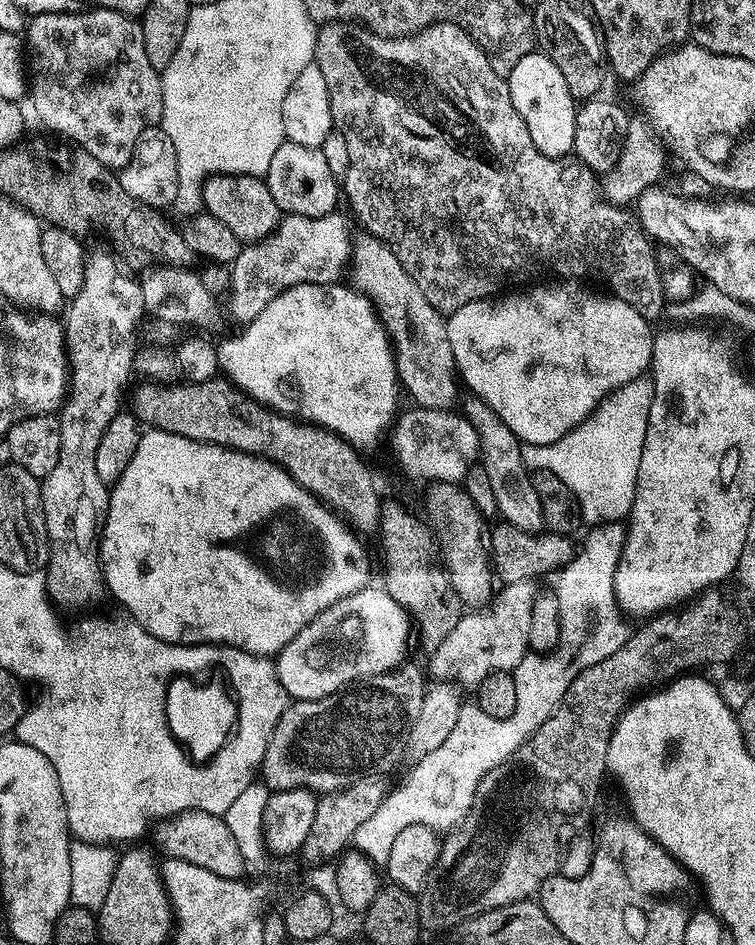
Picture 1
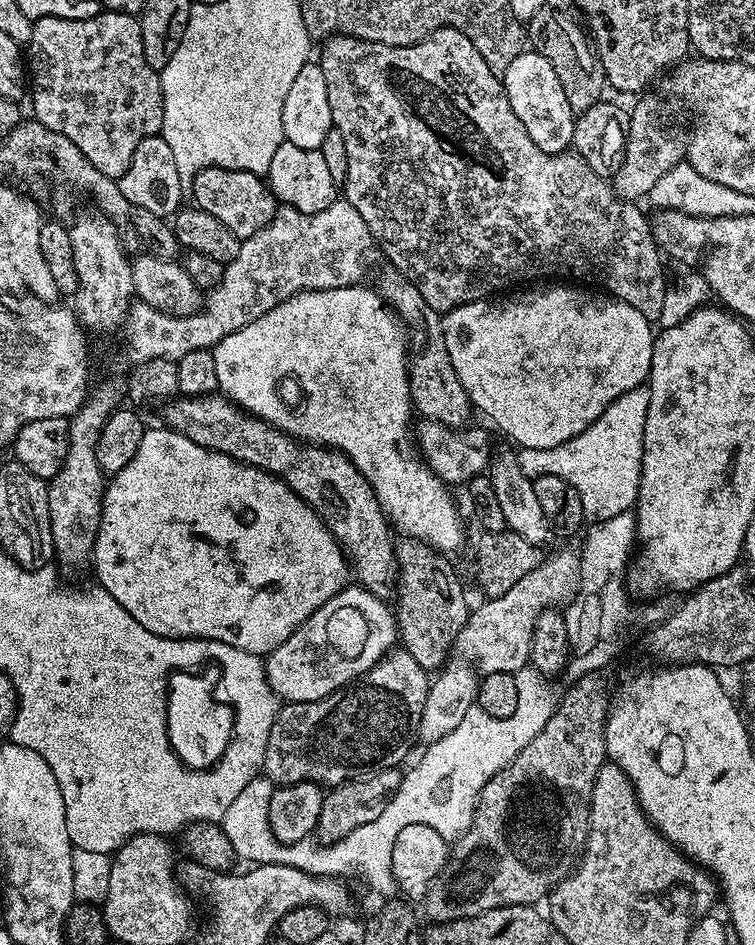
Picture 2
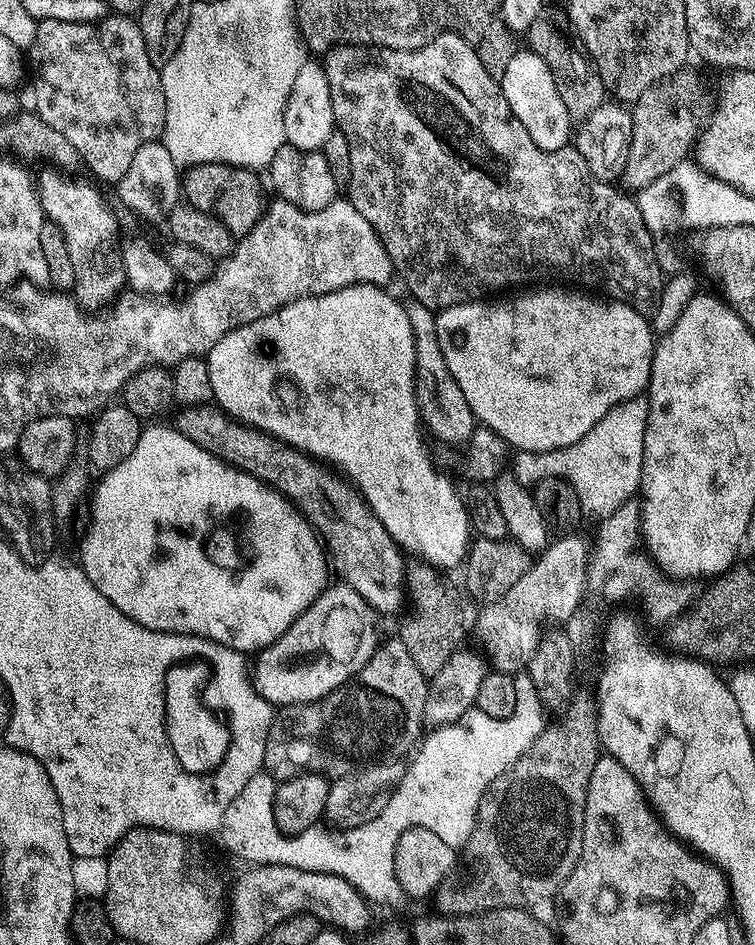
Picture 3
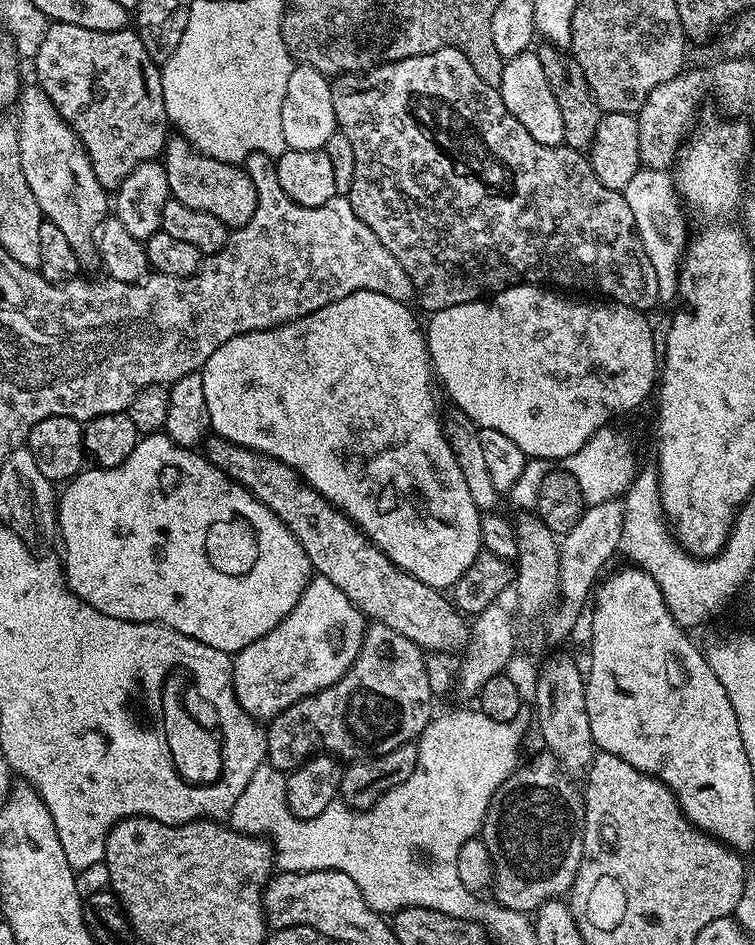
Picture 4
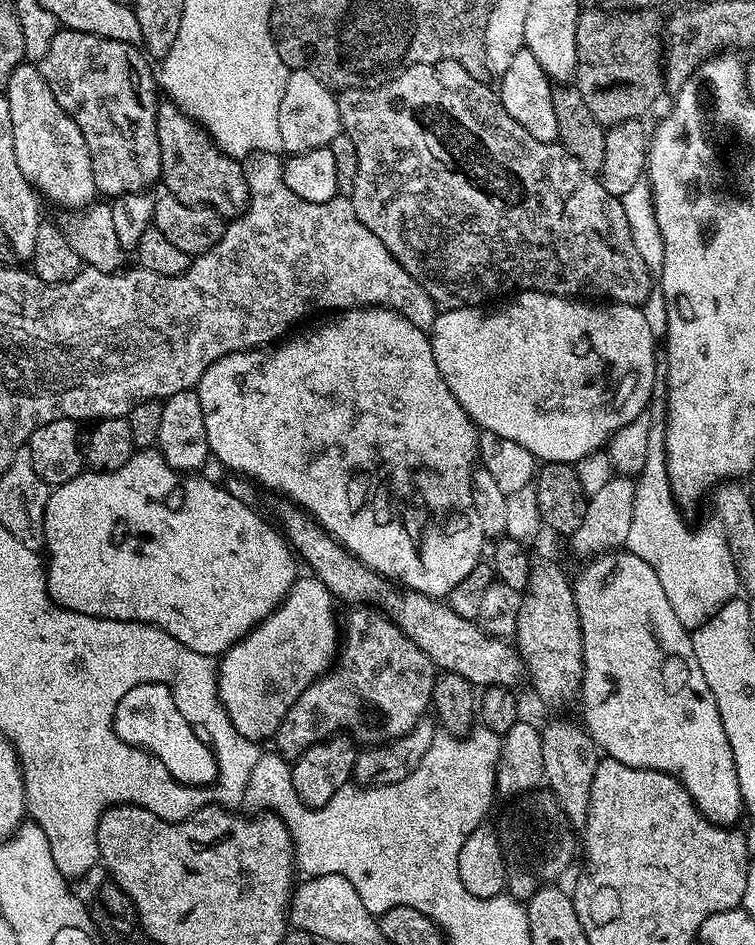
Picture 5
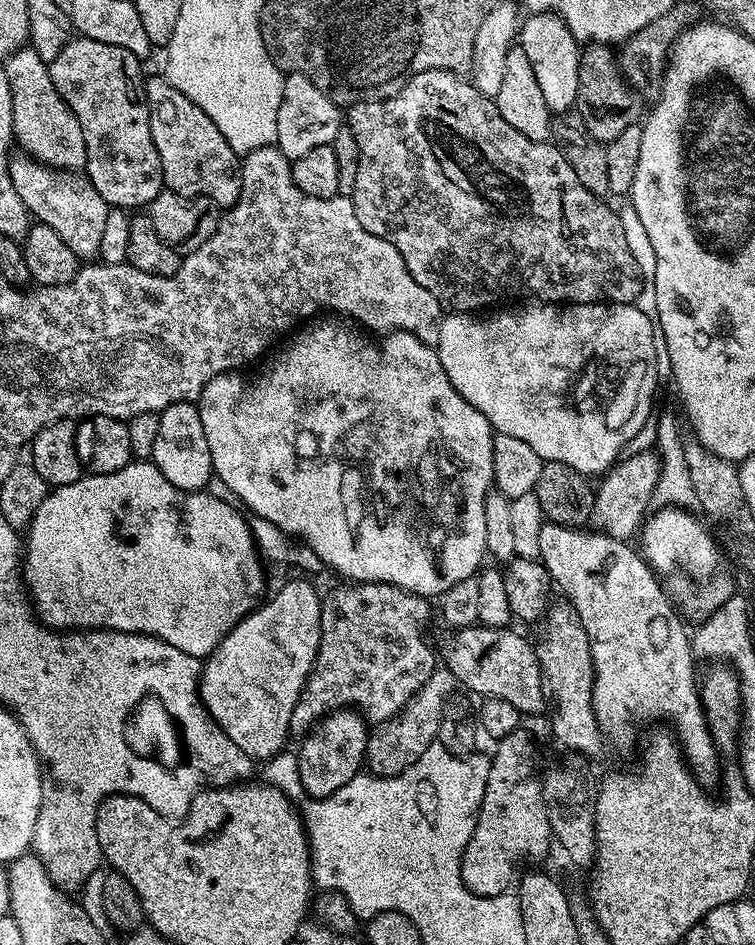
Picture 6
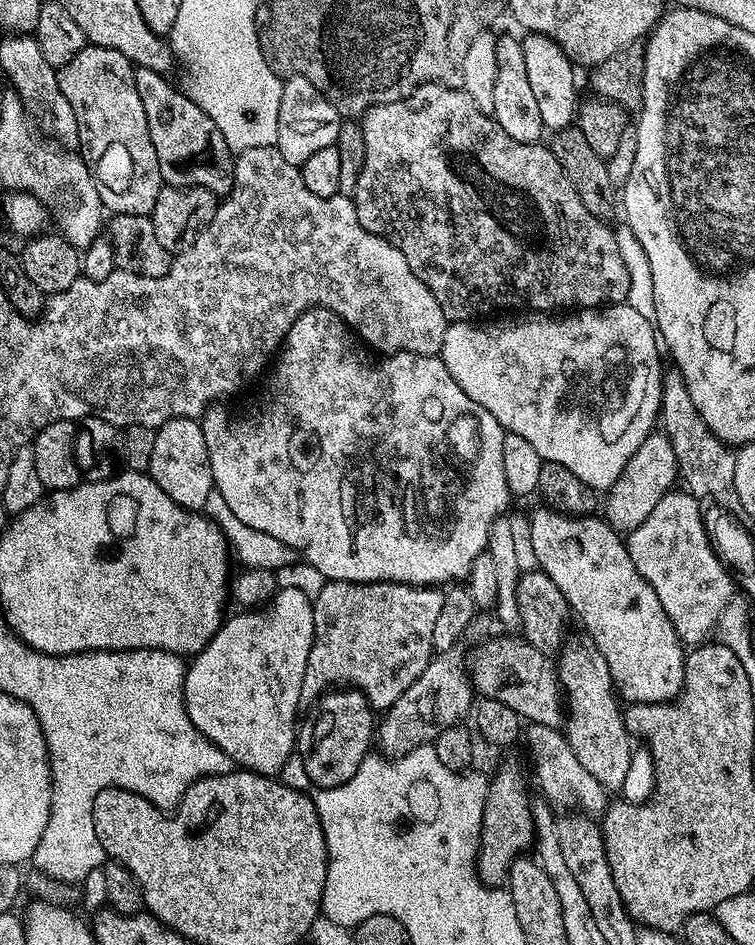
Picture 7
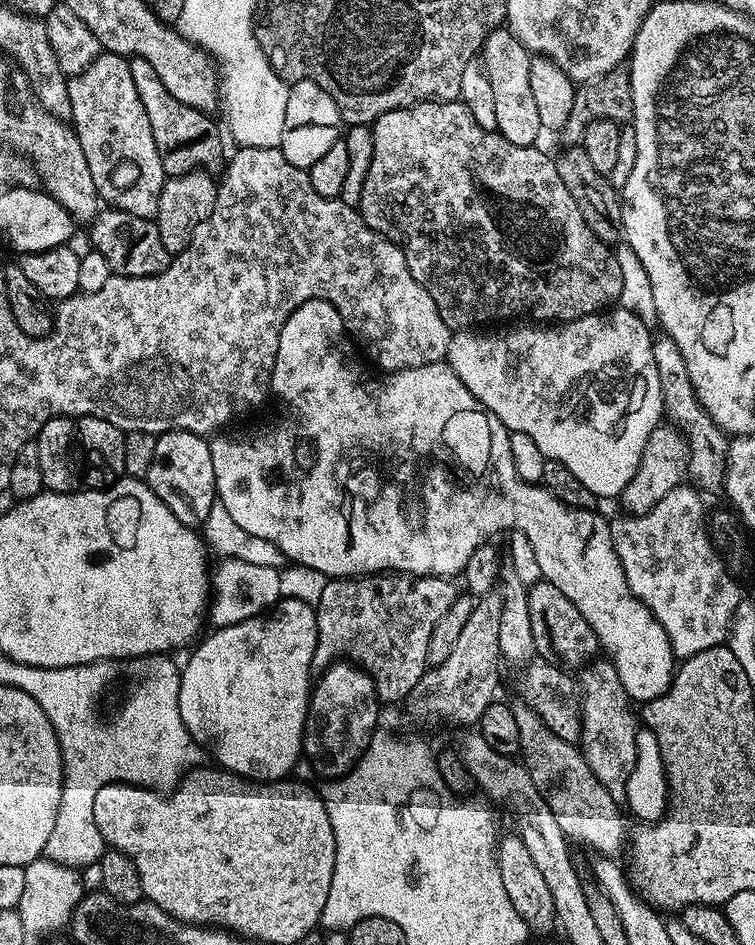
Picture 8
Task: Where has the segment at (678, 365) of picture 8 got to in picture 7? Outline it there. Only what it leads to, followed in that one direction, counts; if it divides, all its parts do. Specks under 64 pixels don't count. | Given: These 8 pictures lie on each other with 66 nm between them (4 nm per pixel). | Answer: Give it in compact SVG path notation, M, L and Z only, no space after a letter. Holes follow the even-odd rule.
M670 368L661 375L660 424L666 436L671 438L671 445L678 458L679 477L685 489L701 502L725 506L731 509L739 507L737 488L734 486L736 452L717 438L690 397L685 378L675 368Z

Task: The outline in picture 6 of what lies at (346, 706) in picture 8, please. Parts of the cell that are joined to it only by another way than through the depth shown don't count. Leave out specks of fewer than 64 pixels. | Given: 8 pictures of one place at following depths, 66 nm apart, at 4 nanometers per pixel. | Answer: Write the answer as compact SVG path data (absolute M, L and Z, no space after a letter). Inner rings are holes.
M341 710L325 716L311 732L299 741L298 775L303 795L314 800L324 800L334 790L342 790L350 778L361 775L365 767L364 755L368 745L369 725L355 710Z

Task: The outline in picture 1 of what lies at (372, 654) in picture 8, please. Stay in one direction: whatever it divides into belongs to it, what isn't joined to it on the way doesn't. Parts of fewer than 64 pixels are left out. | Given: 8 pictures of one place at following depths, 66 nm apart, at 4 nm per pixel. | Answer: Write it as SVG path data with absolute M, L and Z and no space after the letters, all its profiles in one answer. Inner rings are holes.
M408 662L391 674L371 677L370 682L359 686L341 688L334 694L326 694L326 698L292 700L282 718L278 718L278 726L274 726L274 734L266 746L263 783L272 792L304 788L308 792L323 794L350 786L363 776L387 777L387 772L394 771L400 759L405 759L408 731L414 718L418 718L418 710L422 710L426 683L422 668L421 672L418 665Z

